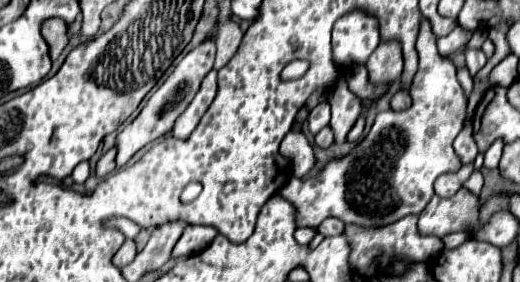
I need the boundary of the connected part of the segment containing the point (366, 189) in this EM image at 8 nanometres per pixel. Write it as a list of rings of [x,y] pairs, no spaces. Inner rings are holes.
[[[422,18],[422,28],[420,28],[418,42],[416,42],[416,50],[420,54],[420,66],[414,76],[412,88],[410,88],[412,106],[404,112],[394,112],[394,110],[380,112],[376,116],[372,130],[356,146],[354,152],[350,152],[348,156],[344,156],[340,160],[328,162],[326,168],[310,180],[290,178],[286,182],[286,186],[282,186],[280,194],[288,202],[292,202],[298,210],[298,216],[296,216],[298,226],[318,226],[328,216],[336,216],[346,224],[356,222],[356,224],[384,226],[384,224],[390,224],[390,222],[396,222],[404,216],[408,216],[408,214],[420,214],[434,194],[434,180],[444,172],[460,170],[462,162],[456,156],[452,142],[464,126],[466,96],[462,92],[460,82],[456,80],[454,62],[446,56],[440,56],[436,50],[436,38],[434,38],[428,18]],[[356,200],[362,200],[362,204],[358,206]]]

